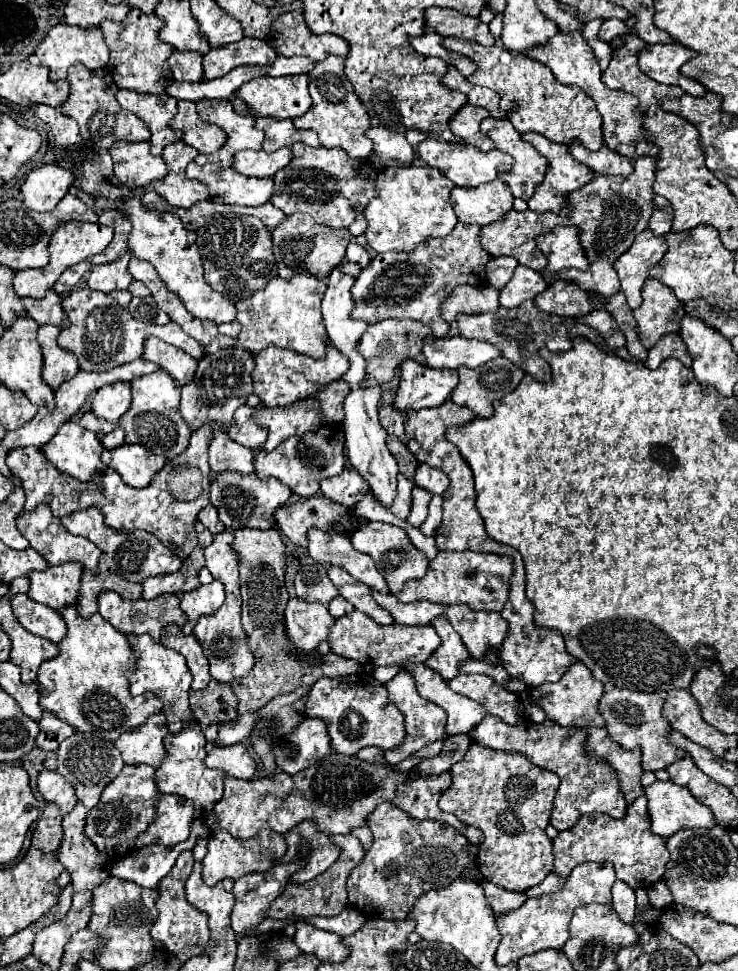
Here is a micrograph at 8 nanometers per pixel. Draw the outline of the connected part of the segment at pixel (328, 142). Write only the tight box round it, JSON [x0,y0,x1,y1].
[294,55,372,159]

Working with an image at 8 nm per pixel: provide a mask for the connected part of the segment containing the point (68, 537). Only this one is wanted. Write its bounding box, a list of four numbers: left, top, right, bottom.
[18,503,102,573]

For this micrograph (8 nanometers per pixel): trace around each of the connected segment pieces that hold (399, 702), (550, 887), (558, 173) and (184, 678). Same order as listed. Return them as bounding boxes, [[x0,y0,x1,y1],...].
[[384,671,446,765],[526,873,566,897],[522,133,594,213],[128,635,194,733]]

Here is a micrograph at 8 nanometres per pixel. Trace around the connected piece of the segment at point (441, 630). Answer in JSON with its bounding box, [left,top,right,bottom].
[426,619,470,681]

